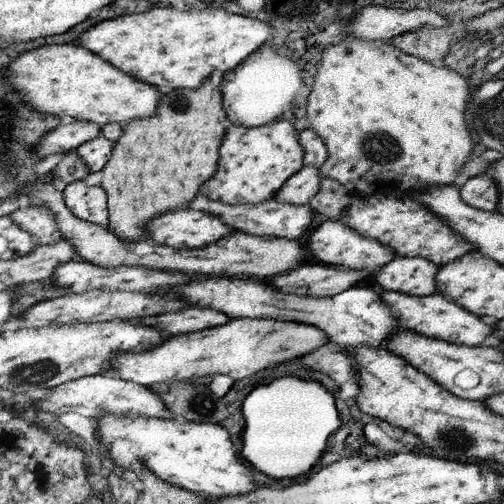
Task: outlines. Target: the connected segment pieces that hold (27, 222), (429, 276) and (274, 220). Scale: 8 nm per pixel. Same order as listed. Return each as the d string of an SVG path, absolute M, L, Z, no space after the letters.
M23 208L9 214L9 218L21 226L21 230L33 234L37 246L53 246L63 240L55 216L47 208Z
M395 256L379 272L375 272L373 278L383 290L423 298L437 292L435 288L437 272L439 272L439 266L425 258Z
M265 200L261 204L245 204L245 206L235 206L235 204L225 204L225 202L207 202L207 212L213 212L215 218L221 218L233 232L243 232L249 236L275 236L275 238L285 238L285 240L297 240L311 224L311 208L305 206L291 206L275 200Z

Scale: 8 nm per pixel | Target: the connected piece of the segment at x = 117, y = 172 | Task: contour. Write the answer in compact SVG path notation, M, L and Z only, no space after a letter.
M209 78L195 90L175 90L169 94L163 94L157 112L151 118L133 120L121 126L121 136L113 142L113 154L111 160L101 170L101 188L107 192L107 206L109 206L109 224L113 226L113 232L119 240L127 242L139 242L147 240L145 228L149 222L157 216L163 216L165 212L177 212L183 210L187 202L195 196L197 188L201 188L207 180L211 180L217 172L219 164L219 150L223 140L223 96L219 86L211 86Z

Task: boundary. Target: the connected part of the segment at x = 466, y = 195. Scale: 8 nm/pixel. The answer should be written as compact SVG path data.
M475 176L469 178L461 188L459 188L461 200L477 210L483 212L493 212L495 210L495 200L497 200L497 188L495 182L489 180L489 176Z

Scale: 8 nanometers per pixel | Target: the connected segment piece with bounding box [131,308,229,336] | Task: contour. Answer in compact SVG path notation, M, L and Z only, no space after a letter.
M185 308L185 310L167 312L167 314L153 316L153 318L131 320L131 324L133 322L141 322L141 326L161 330L161 334L165 334L165 336L179 336L179 334L193 334L193 332L201 332L201 330L219 328L219 326L227 324L229 318L215 310Z

